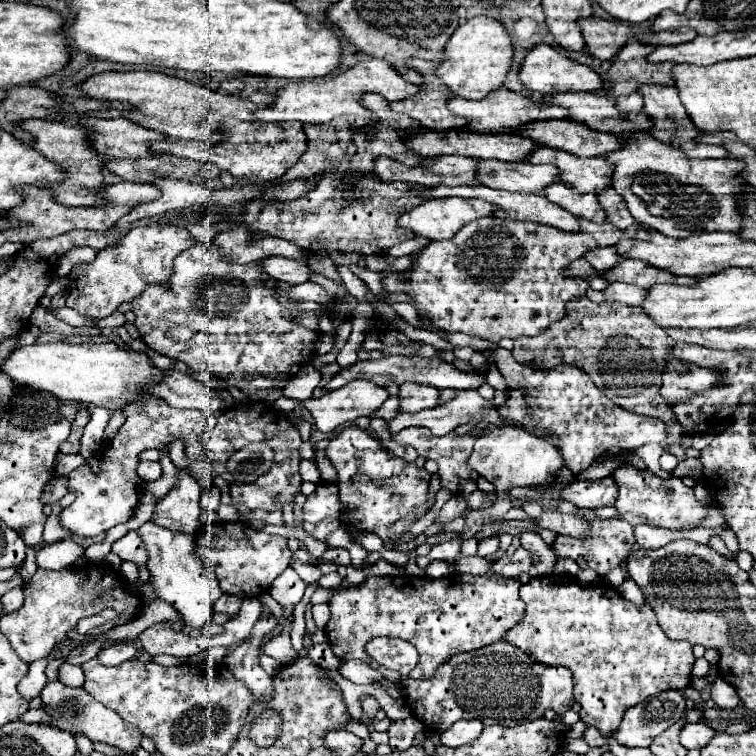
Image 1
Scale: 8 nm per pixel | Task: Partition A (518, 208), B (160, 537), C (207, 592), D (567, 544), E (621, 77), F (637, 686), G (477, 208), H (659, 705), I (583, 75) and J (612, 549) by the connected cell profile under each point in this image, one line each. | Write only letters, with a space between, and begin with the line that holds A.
A
B C
D J
E
F
G
H
I

